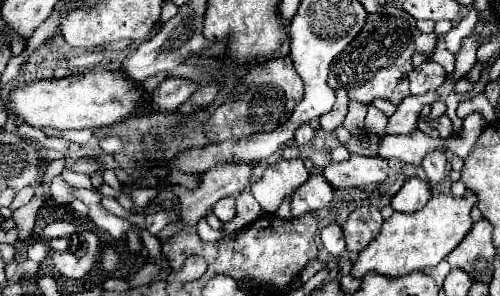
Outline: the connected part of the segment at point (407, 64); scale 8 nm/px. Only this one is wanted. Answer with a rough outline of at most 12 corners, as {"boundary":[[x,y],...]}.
{"boundary":[[414,43],[389,68],[349,98],[371,104],[375,98],[391,98],[395,86],[413,70]]}

